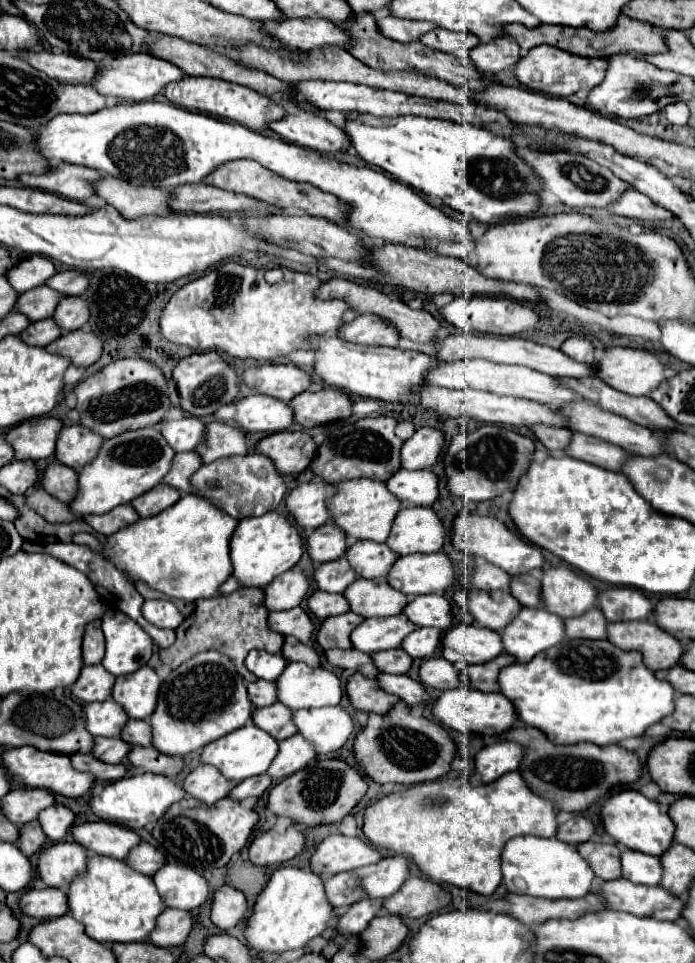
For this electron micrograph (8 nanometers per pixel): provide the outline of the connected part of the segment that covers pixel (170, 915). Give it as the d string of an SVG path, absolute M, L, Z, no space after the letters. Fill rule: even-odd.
M166 907L164 913L156 917L156 927L148 935L148 943L156 947L176 947L186 941L190 929L192 929L192 913Z

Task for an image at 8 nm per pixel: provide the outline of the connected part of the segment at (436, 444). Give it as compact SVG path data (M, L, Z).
M432 427L418 429L402 445L402 451L400 451L402 467L408 471L430 469L438 461L442 445L444 445L444 435L438 429L432 429Z

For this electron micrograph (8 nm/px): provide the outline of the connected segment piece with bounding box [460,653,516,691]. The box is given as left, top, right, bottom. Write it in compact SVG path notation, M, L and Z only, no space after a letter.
M500 653L496 659L488 661L486 665L466 665L466 669L460 673L460 679L472 689L478 691L498 691L498 673L502 667L516 663L514 657L508 653Z

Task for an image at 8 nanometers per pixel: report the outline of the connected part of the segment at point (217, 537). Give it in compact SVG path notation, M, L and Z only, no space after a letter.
M184 495L176 505L148 519L138 519L132 525L112 533L102 547L110 563L120 569L132 583L146 583L168 597L176 599L206 599L218 593L218 587L232 575L230 535L236 529L236 519L214 509L210 501L196 495Z

